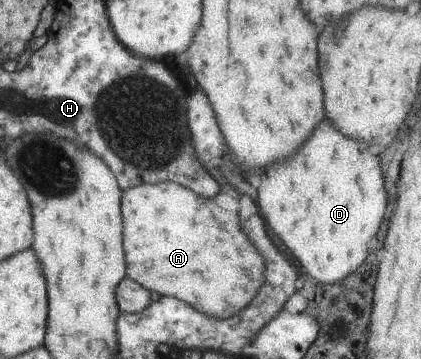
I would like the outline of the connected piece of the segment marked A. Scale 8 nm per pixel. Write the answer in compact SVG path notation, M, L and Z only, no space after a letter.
M173 182L141 184L122 192L120 212L126 276L148 292L178 299L196 312L224 320L244 310L264 284L264 259L240 228L236 211L222 210L212 198L202 199Z

